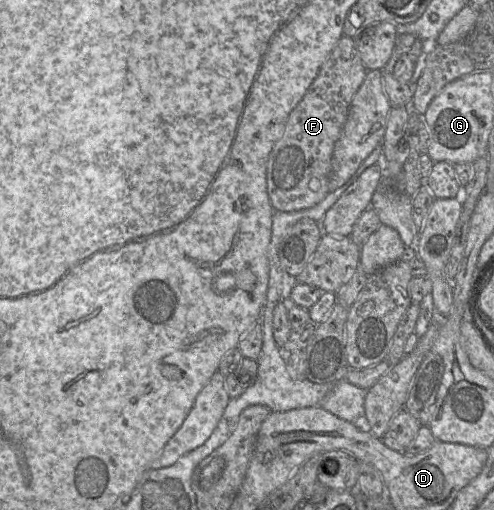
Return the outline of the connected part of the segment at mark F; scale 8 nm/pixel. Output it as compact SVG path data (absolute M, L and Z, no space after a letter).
M343 35L302 100L290 113L284 132L269 155L267 192L275 211L312 208L329 193L334 146L341 136L352 99L367 72L358 54L355 38Z

